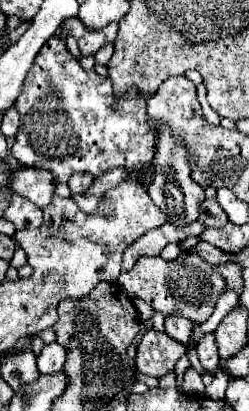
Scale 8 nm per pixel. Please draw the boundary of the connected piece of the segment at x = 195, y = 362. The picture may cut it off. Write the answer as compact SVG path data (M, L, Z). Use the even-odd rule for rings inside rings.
M192 332L191 335L190 335L189 345L187 346L188 347L187 355L188 355L189 359L190 359L191 366L198 373L203 375L203 374L206 373L206 371L204 370L204 368L202 367L202 365L201 365L201 363L199 361L197 351L196 351L196 348L194 347L194 345L193 345L193 342L194 342L194 340L193 340L193 332Z

